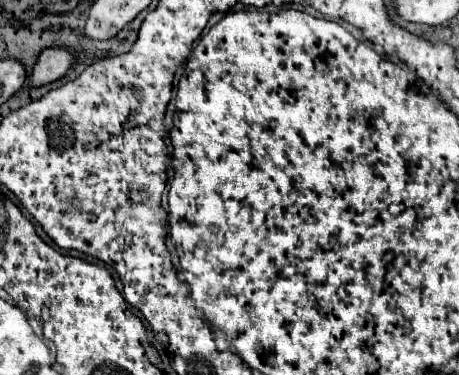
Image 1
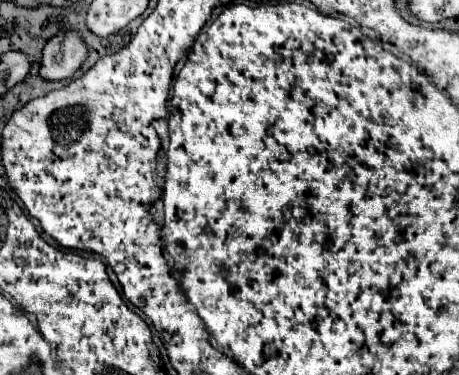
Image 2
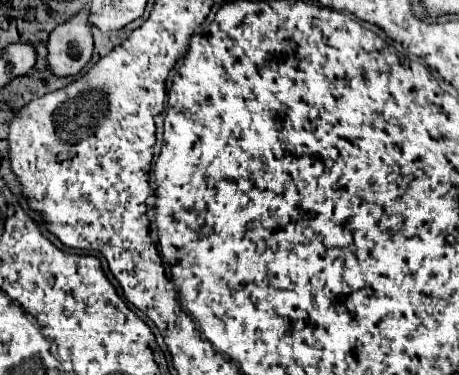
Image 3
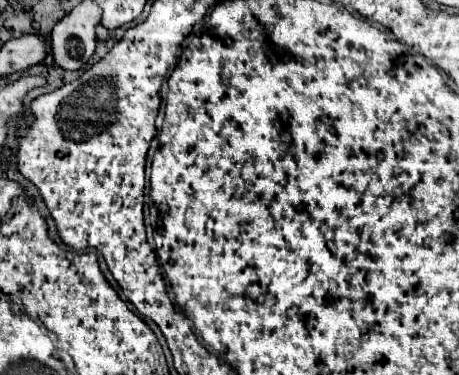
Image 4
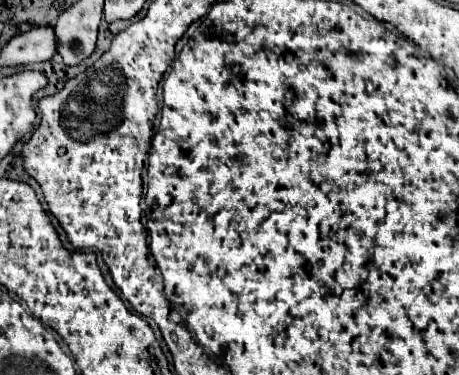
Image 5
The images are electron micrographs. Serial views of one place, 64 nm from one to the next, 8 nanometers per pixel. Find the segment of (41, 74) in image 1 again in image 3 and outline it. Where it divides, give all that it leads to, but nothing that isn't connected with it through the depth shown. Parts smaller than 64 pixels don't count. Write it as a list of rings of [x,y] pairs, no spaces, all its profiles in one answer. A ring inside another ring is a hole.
[[[88,8],[76,14],[70,22],[58,26],[48,38],[48,70],[54,76],[74,76],[92,58],[92,36],[90,36]]]

